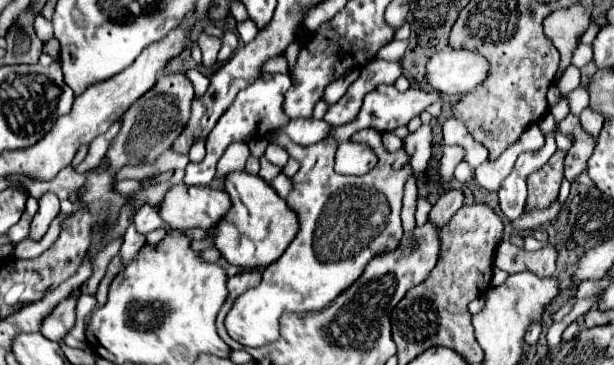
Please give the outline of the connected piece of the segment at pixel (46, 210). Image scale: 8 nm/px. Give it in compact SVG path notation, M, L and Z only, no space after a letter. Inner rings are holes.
M47 192L41 200L39 200L39 210L31 222L31 238L39 240L49 224L53 222L53 218L59 214L59 198L53 192Z

